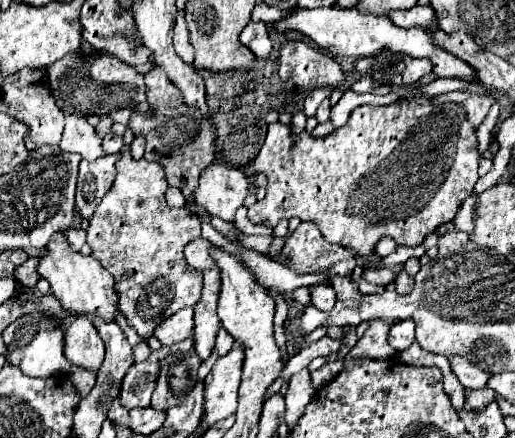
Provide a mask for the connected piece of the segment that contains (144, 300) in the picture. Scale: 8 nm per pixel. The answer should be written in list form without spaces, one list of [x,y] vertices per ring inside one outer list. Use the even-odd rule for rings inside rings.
[[[123,153],[121,159],[115,163],[117,177],[113,189],[103,197],[97,213],[89,221],[87,229],[87,243],[93,247],[93,257],[101,261],[101,265],[115,277],[115,289],[119,295],[119,309],[127,317],[127,321],[137,329],[137,333],[147,339],[153,335],[155,325],[163,319],[171,317],[183,307],[195,307],[201,297],[203,273],[191,269],[185,261],[183,249],[193,237],[201,235],[201,221],[199,217],[191,215],[185,207],[173,209],[165,203],[165,171],[157,163],[149,163],[145,159],[133,161],[131,153]]]

